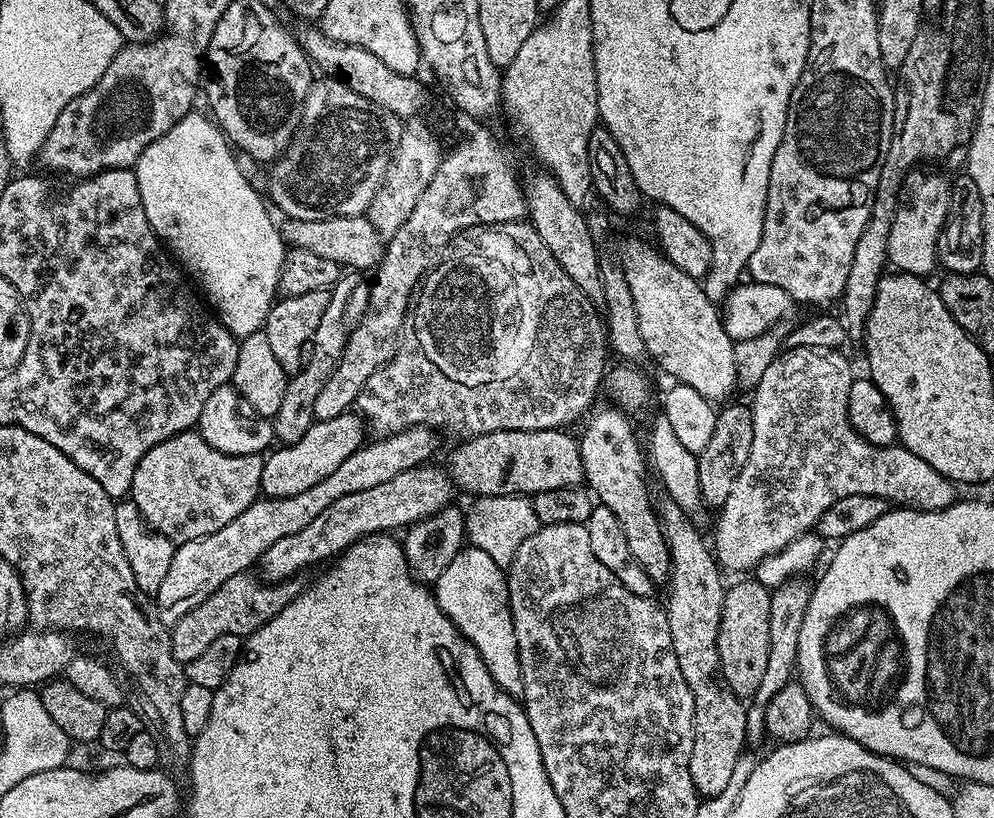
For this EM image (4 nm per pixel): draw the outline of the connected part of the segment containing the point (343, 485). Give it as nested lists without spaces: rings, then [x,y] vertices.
[[[416,427],[373,439],[373,444],[368,442],[354,450],[354,454],[350,454],[350,458],[346,458],[334,474],[310,486],[310,490],[302,490],[302,494],[294,494],[290,498],[258,498],[249,508],[242,510],[234,522],[222,526],[222,530],[214,530],[214,534],[206,538],[194,538],[194,542],[179,545],[170,562],[170,570],[154,597],[160,621],[166,626],[176,624],[184,614],[190,614],[194,606],[206,602],[206,598],[210,598],[222,582],[234,578],[234,574],[249,571],[260,556],[274,546],[274,542],[289,534],[298,534],[298,530],[318,518],[330,502],[346,498],[346,494],[358,494],[358,490],[371,490],[382,482],[390,482],[390,478],[402,474],[402,470],[429,463],[435,457],[432,455],[436,452],[436,437],[438,432],[435,428]]]

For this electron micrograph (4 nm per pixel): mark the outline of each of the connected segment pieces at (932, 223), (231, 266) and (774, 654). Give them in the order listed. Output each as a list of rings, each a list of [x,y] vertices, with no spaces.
[[[947,179],[924,180],[913,192],[912,201],[908,205],[901,203],[897,207],[888,243],[888,262],[893,269],[921,278],[931,277],[931,272],[937,271],[938,234],[942,234],[946,214],[950,210],[951,193],[952,185]]]
[[[193,110],[189,112],[187,116],[183,116],[177,124],[170,126],[170,130],[166,130],[166,134],[162,134],[162,138],[158,138],[154,142],[150,142],[150,146],[146,146],[146,150],[135,162],[134,171],[138,178],[138,192],[142,198],[142,206],[146,210],[146,218],[150,222],[150,226],[153,230],[156,231],[157,236],[160,237],[165,249],[175,257],[179,267],[195,281],[198,288],[198,283],[200,283],[201,289],[199,288],[199,291],[202,293],[203,299],[210,305],[211,311],[214,313],[216,319],[224,324],[226,330],[230,330],[233,336],[243,338],[263,329],[266,318],[272,309],[272,305],[275,304],[278,299],[278,293],[280,292],[280,275],[282,274],[282,266],[284,265],[286,245],[283,238],[280,237],[277,221],[272,221],[273,213],[270,211],[265,197],[261,195],[261,193],[260,197],[259,194],[256,193],[255,186],[244,177],[244,172],[240,169],[239,162],[236,161],[237,153],[234,151],[233,145],[228,143],[228,138],[221,132],[219,124],[205,115],[205,113],[204,116],[199,110]]]
[[[804,578],[787,580],[772,592],[770,598],[770,655],[766,662],[766,671],[756,693],[750,698],[746,714],[747,739],[765,739],[764,723],[766,722],[766,706],[782,686],[793,683],[798,658],[798,638],[801,636],[802,618],[806,618],[806,606],[812,597],[813,585],[807,584]]]

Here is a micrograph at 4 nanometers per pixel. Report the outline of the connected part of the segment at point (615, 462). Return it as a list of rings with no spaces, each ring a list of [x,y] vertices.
[[[615,406],[607,407],[597,407],[587,417],[589,420],[584,433],[579,433],[578,436],[584,479],[593,497],[599,503],[605,504],[614,514],[614,518],[618,518],[622,525],[622,534],[626,534],[630,554],[634,554],[638,566],[642,566],[642,570],[650,574],[653,585],[660,586],[672,572],[672,563],[664,528],[656,515],[654,496],[648,493],[646,454],[643,449],[640,450],[640,444],[636,441],[636,432],[628,421],[631,420],[629,413]]]

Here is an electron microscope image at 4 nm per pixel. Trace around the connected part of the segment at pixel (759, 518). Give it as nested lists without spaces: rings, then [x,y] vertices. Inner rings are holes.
[[[789,348],[781,351],[774,358],[774,362],[770,362],[766,374],[762,374],[762,382],[758,382],[758,386],[751,393],[750,407],[754,418],[754,442],[750,442],[750,458],[746,458],[746,466],[742,466],[738,478],[734,478],[734,487],[730,489],[730,498],[726,498],[726,502],[718,510],[717,516],[720,517],[716,520],[714,555],[717,564],[725,573],[740,572],[736,574],[744,574],[747,573],[744,572],[747,568],[748,571],[755,569],[762,558],[780,552],[787,544],[794,542],[794,538],[798,538],[804,532],[813,531],[818,518],[822,518],[822,514],[826,514],[826,510],[830,510],[830,506],[834,506],[834,502],[847,498],[849,494],[870,494],[874,498],[882,498],[896,506],[919,508],[921,512],[939,513],[944,508],[949,508],[951,504],[957,503],[957,485],[946,479],[942,474],[938,474],[938,470],[934,470],[934,466],[922,462],[922,458],[918,458],[918,454],[910,454],[910,450],[906,450],[902,446],[886,448],[874,446],[870,442],[866,442],[866,438],[862,438],[852,429],[848,417],[848,399],[850,398],[850,386],[854,379],[854,373],[852,373],[852,368],[848,365],[848,360],[843,354],[843,351],[830,348]]]

